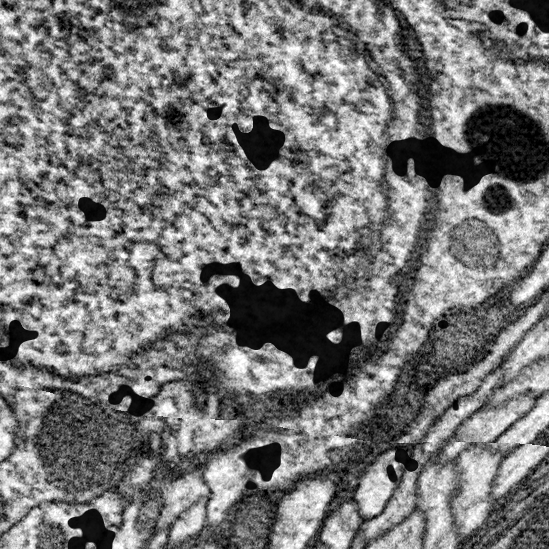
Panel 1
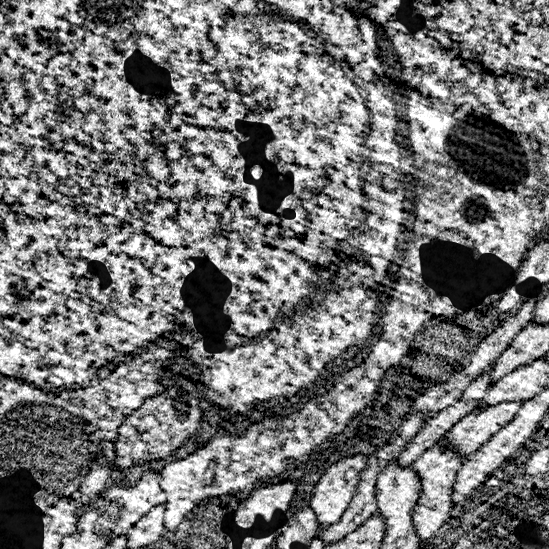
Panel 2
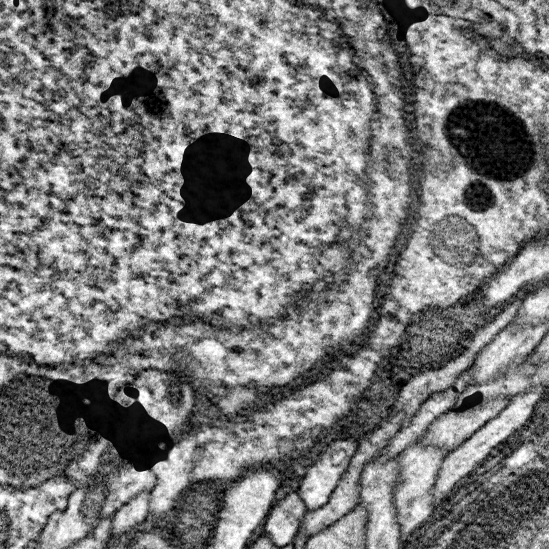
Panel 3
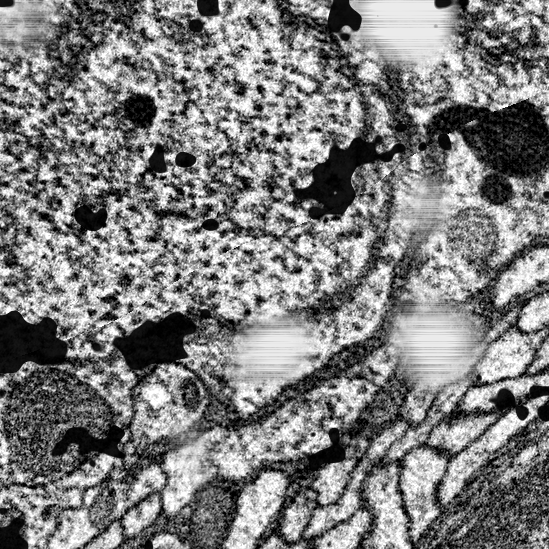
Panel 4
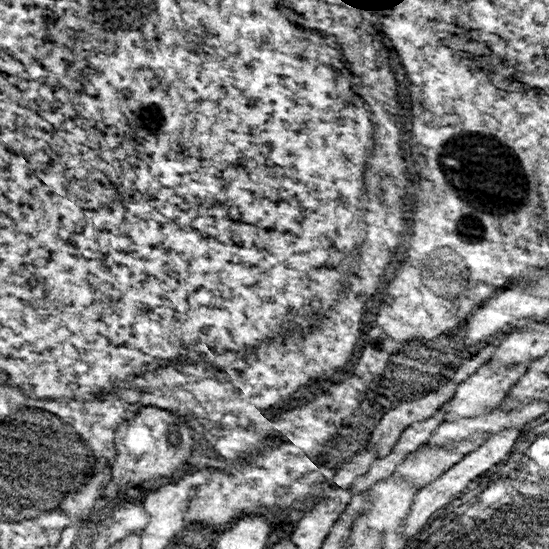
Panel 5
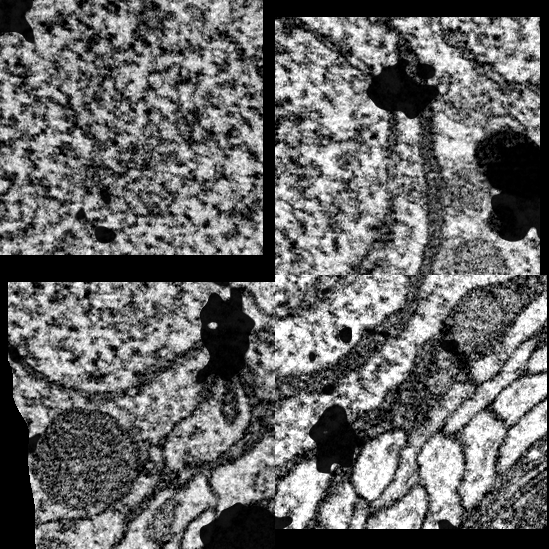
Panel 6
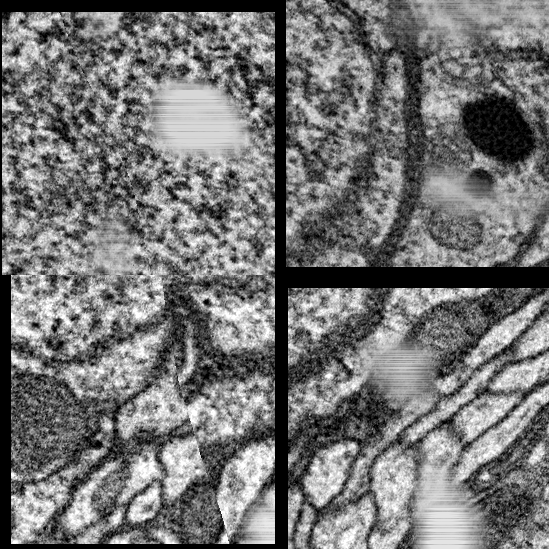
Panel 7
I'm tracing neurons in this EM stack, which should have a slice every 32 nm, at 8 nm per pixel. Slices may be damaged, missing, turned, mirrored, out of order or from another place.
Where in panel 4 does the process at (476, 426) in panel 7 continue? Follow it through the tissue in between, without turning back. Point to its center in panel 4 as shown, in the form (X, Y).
(465, 429)

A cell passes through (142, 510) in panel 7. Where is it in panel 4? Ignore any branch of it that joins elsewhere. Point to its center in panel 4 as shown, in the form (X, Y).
(145, 513)

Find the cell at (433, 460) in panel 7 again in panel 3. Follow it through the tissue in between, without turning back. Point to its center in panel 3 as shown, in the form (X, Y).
(414, 494)

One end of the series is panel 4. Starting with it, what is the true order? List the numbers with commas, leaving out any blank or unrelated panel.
4, 5, 3, 1, 2, 6, 7

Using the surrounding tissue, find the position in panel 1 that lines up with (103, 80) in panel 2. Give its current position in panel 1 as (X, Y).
(124, 66)

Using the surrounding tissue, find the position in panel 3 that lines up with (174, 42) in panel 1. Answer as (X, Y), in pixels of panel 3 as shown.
(158, 31)

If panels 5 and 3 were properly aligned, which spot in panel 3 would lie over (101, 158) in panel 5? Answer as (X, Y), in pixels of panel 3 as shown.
(107, 145)

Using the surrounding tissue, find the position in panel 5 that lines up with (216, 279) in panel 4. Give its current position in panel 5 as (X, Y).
(188, 305)

